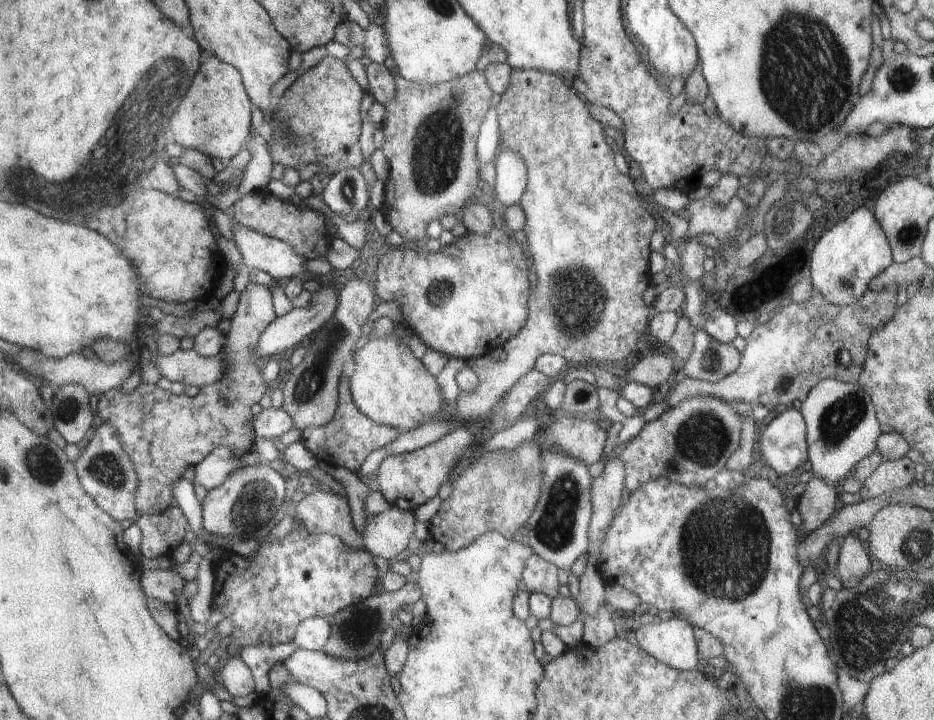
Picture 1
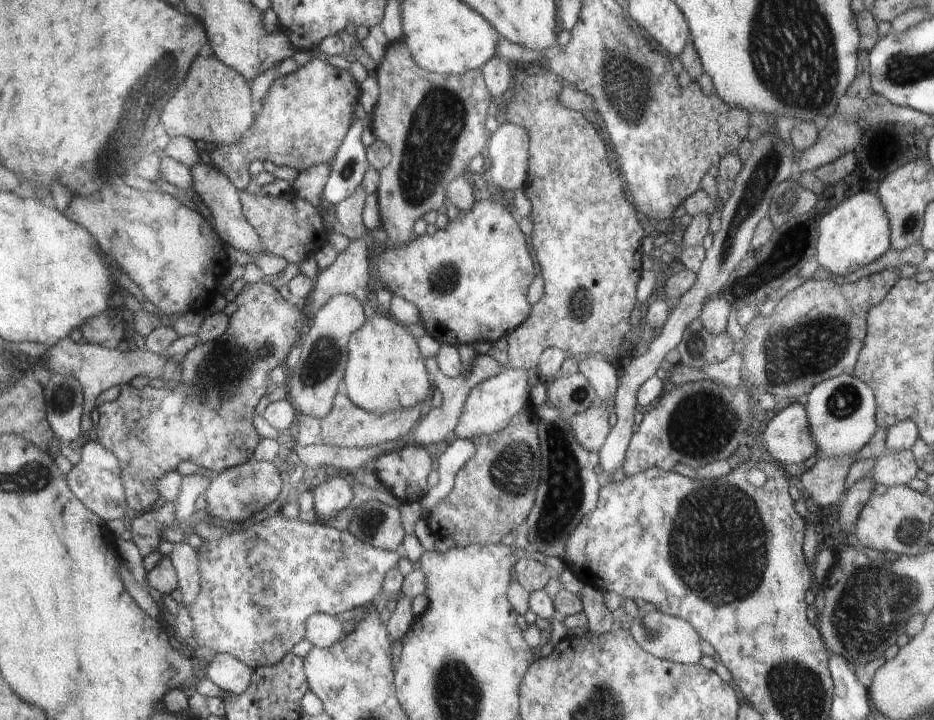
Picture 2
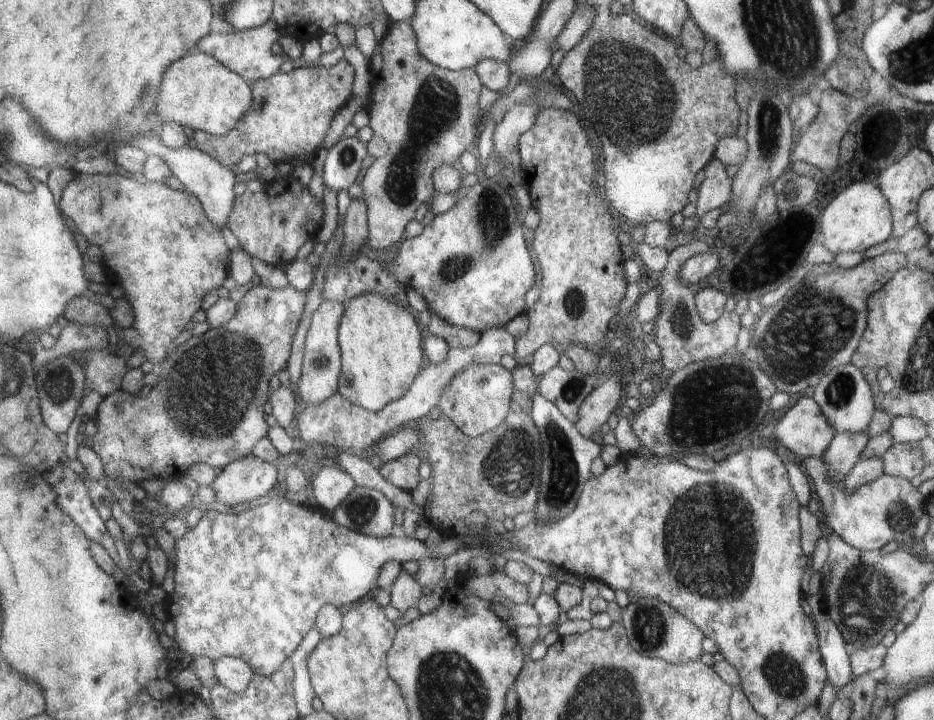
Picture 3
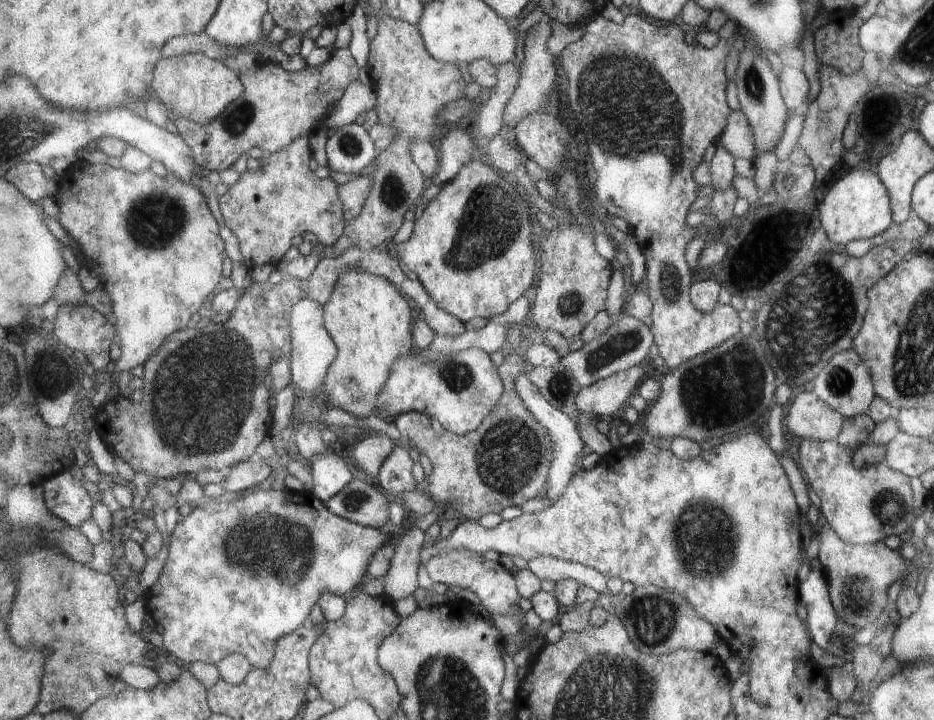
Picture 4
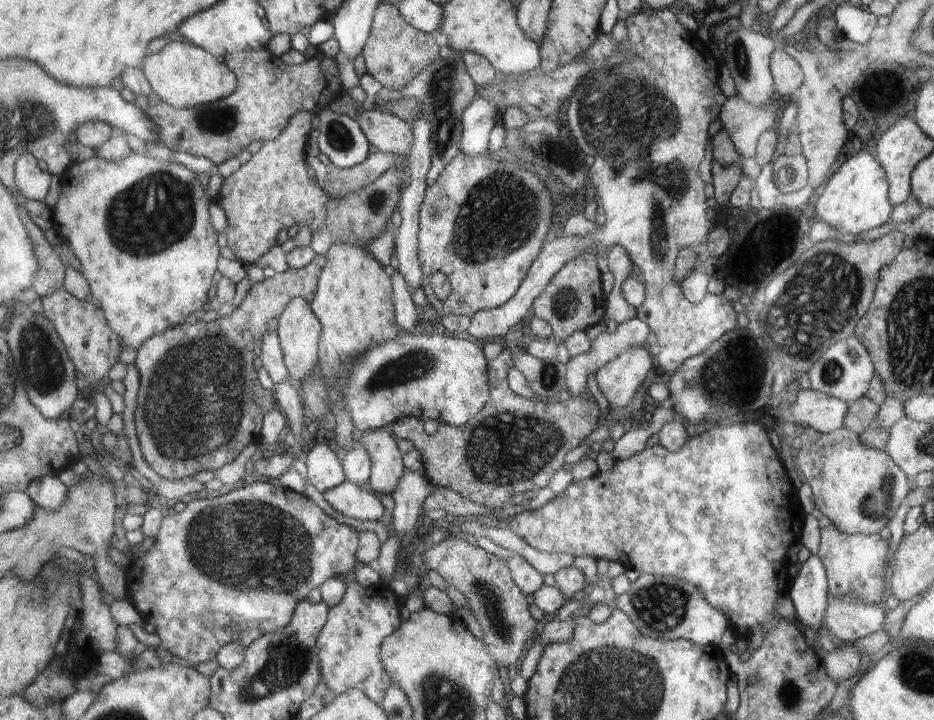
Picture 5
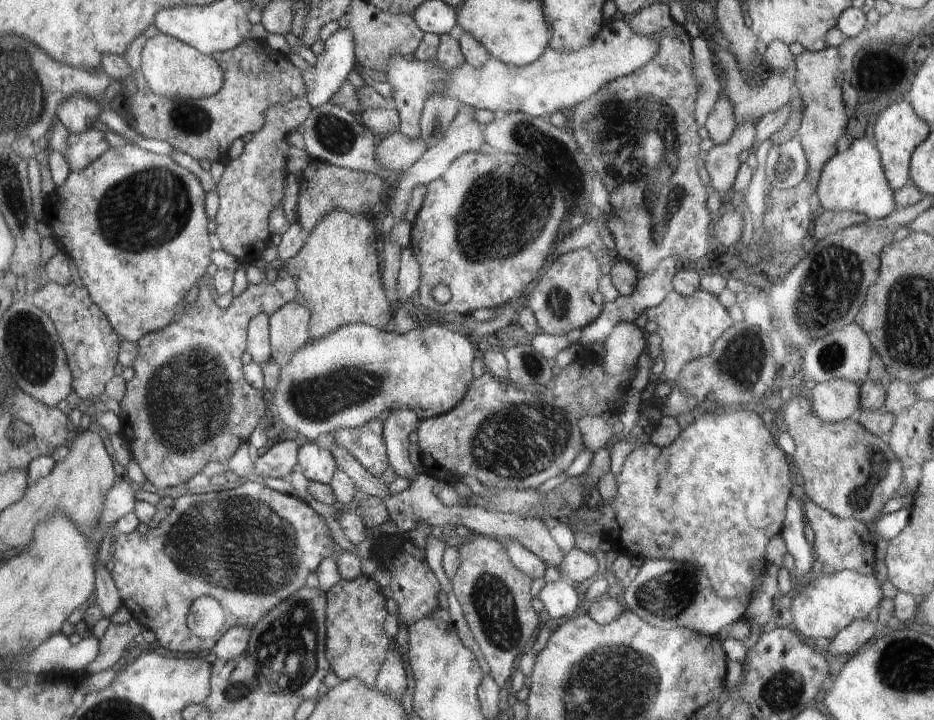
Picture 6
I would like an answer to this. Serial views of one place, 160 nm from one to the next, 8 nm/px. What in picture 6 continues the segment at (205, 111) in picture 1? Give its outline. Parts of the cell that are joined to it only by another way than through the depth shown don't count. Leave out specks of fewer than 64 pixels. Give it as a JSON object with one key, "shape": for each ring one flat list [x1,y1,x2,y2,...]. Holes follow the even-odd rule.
{"shape":[[164,34,146,41,141,52,140,70,152,92,171,99,211,97,225,84,225,71,213,55,198,52,184,41]]}

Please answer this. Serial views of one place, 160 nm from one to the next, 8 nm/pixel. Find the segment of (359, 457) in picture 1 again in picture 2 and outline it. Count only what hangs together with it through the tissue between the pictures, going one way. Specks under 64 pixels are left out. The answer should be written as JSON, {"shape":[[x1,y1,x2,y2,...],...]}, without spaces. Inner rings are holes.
{"shape":[[338,393,333,400,333,410,324,418,317,419,298,413,299,434,298,441,302,446,330,445,337,447,376,447,382,443,400,440,410,430,418,428,416,424,423,416,426,407,415,406,413,409,404,409,396,413,378,414,358,408,345,393]]}

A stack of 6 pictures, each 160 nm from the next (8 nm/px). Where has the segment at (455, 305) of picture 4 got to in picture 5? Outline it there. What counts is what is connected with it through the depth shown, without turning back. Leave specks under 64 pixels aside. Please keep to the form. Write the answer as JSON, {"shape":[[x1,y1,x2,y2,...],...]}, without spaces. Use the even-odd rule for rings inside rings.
{"shape":[[507,147,500,152,486,152,476,157,459,153,444,168,434,185,427,186,419,213,418,263,425,274,421,287,428,303,440,318,445,315,466,315,471,318,483,309,494,309,506,304,516,294,540,253,542,240,550,226,550,212,552,212,550,196,546,188,538,182,538,178,532,172,520,168,518,161,509,153],[488,156,494,156,494,160],[534,188,538,190,540,196,532,192],[442,196,448,197,447,210,438,208,436,204,436,200],[436,272,444,273,452,285,452,294,444,302,438,300,438,292,433,291,428,282,428,276]]}

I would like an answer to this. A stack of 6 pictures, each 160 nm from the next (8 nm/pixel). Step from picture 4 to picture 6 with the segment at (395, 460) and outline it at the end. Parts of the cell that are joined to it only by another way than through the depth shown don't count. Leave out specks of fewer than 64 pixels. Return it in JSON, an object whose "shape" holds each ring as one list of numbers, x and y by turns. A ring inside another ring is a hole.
{"shape":[[380,419,369,420,364,427,338,429,334,438,334,443,357,457,362,466,375,477,381,478,390,466,388,446,384,446]]}

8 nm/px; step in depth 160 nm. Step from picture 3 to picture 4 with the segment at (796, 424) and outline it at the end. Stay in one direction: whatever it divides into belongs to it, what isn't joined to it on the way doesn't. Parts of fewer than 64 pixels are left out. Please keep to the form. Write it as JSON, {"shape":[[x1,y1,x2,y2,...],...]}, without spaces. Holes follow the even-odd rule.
{"shape":[[814,391,799,392,782,418,782,427,791,436,815,441,836,441,844,428,843,416]]}

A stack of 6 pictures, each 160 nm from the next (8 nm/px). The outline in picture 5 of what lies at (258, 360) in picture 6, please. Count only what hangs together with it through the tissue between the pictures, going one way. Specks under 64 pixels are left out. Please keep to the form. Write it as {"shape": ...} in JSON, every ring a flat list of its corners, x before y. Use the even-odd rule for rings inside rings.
{"shape":[[269,330,261,339,259,358,260,366,266,369,274,383,284,382,290,378,276,331]]}

